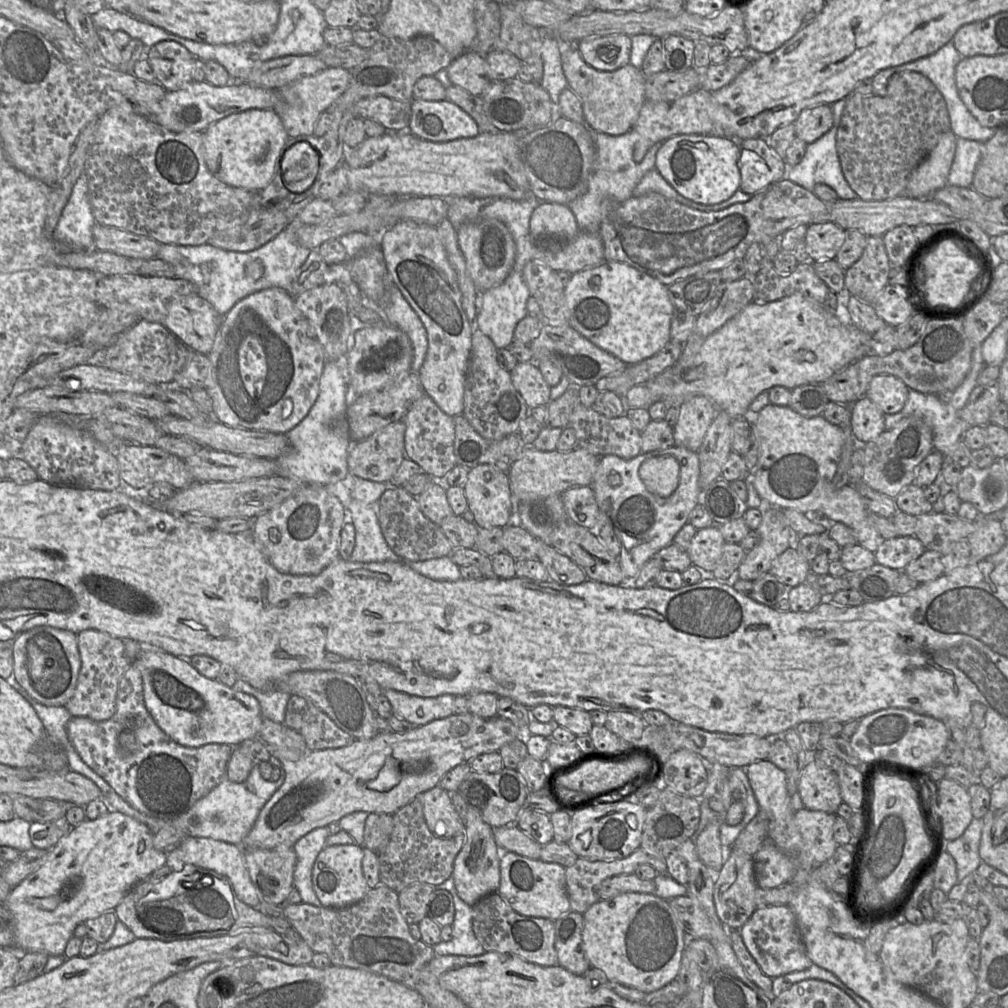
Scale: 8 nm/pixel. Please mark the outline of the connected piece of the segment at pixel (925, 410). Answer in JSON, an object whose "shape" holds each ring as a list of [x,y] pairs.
{"shape":[[[974,343],[971,370],[962,384],[955,389],[952,400],[949,403],[942,402],[936,394],[924,394],[909,389],[904,408],[899,413],[885,415],[885,429],[890,430],[894,428],[898,422],[906,417],[918,417],[932,429],[934,449],[943,455],[945,465],[954,462],[952,455],[956,450],[956,445],[962,440],[966,430],[971,427],[968,422],[959,417],[959,411],[966,405],[972,390],[977,386],[977,378],[985,365],[981,353],[981,344]]]}

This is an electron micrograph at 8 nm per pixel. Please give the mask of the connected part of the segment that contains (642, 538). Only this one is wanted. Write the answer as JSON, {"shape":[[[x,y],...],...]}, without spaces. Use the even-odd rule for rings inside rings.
{"shape":[[[677,445],[641,453],[630,459],[623,459],[616,455],[600,458],[594,479],[589,486],[595,494],[599,509],[610,519],[620,540],[621,551],[618,560],[628,583],[659,550],[673,543],[678,531],[689,523],[689,515],[699,504],[699,496],[702,492],[698,483],[699,476],[700,463],[697,452]],[[654,456],[673,456],[680,465],[679,485],[670,496],[665,498],[651,493],[639,477],[640,465]],[[612,472],[617,472],[621,478],[617,486],[610,485],[608,481]]]}

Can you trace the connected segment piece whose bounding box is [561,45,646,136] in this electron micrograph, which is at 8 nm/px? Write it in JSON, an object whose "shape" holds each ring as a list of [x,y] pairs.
{"shape":[[[564,45],[561,61],[568,88],[581,100],[584,122],[589,129],[612,136],[625,134],[632,129],[646,101],[646,76],[641,69],[628,63],[614,71],[596,70],[583,60],[575,45]]]}

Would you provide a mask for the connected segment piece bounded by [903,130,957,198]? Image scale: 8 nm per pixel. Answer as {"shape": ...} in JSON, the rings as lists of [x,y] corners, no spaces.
{"shape":[[[951,130],[941,135],[934,149],[911,173],[903,194],[912,198],[930,198],[935,191],[947,185],[956,151],[956,140],[957,136]]]}

